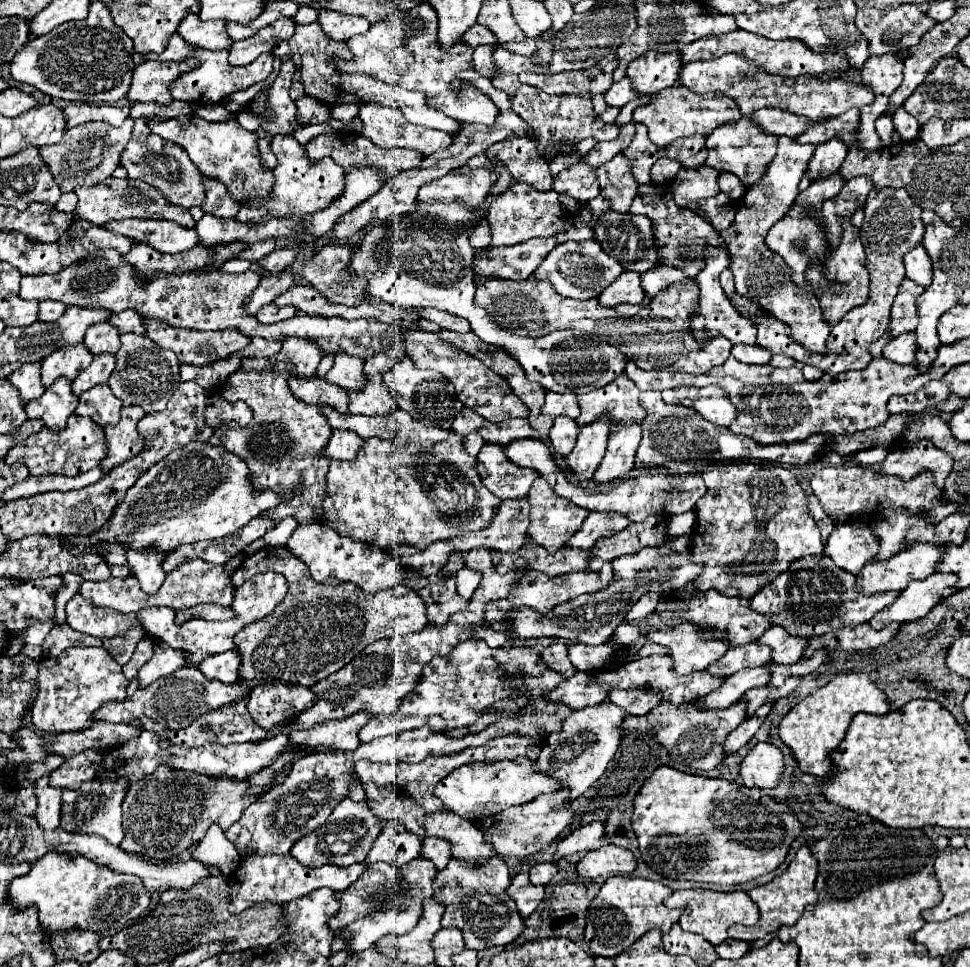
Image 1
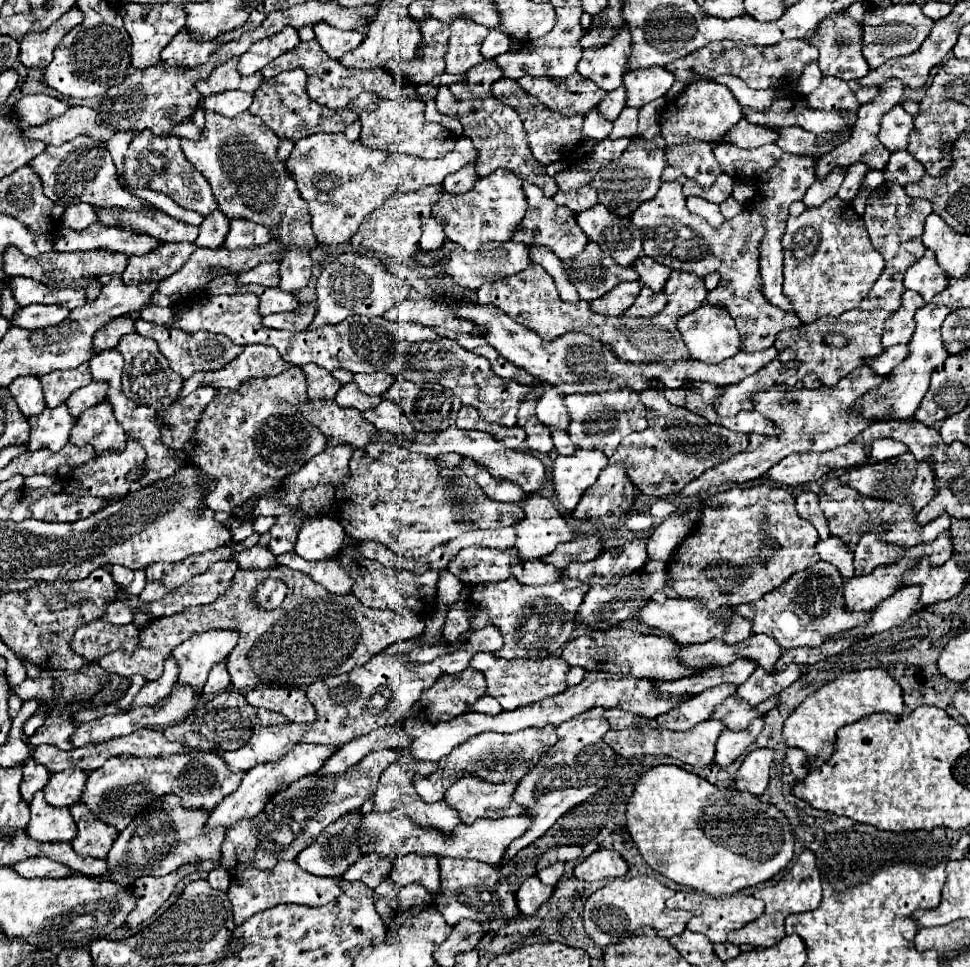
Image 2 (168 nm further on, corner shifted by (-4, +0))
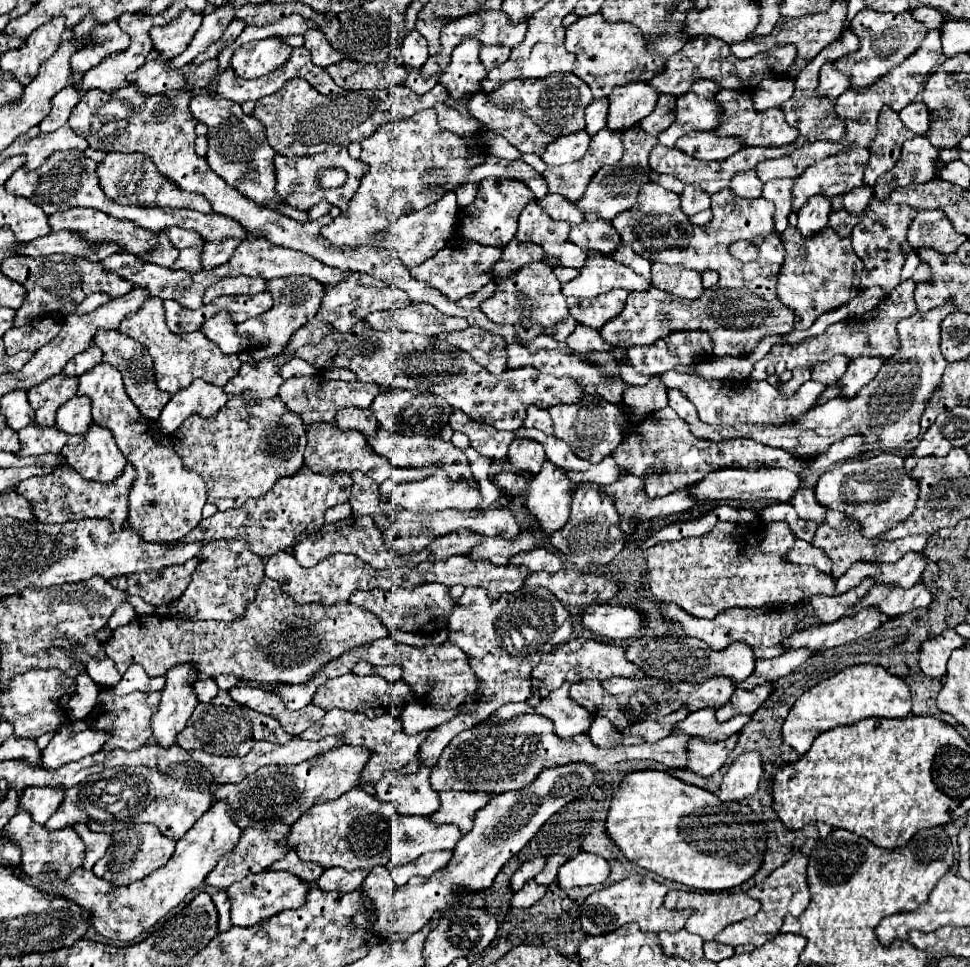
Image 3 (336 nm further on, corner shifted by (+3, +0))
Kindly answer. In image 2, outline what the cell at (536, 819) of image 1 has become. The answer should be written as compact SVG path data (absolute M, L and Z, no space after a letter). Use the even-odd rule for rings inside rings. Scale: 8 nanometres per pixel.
M370 811L362 815L360 825L356 827L356 839L360 843L362 855L388 855L388 857L404 857L410 853L416 855L436 855L436 857L468 857L478 859L490 865L498 865L502 861L502 855L506 847L520 837L526 827L530 825L530 819L526 815L516 817L504 817L504 819L478 819L472 825L456 825L456 831L452 835L444 835L440 829L434 827L416 827L406 815L400 815L398 811L392 813L380 813Z

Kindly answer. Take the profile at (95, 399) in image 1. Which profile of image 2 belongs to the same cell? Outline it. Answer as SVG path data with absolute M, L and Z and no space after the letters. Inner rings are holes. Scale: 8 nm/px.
M108 401L98 403L96 407L80 415L72 429L70 441L76 447L86 447L86 443L92 445L96 455L102 455L106 451L122 451L126 447L124 429L120 427L120 423L116 423L114 411Z

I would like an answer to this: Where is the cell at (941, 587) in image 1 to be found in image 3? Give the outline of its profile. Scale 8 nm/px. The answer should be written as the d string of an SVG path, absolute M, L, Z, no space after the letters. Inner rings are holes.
M867 607L867 609L861 609L857 615L845 615L833 623L797 631L797 635L791 635L791 639L785 643L785 647L791 647L791 649L807 647L811 651L831 649L837 645L851 643L851 641L859 639L861 635L875 631L885 621L887 621L887 615L883 615L877 607Z

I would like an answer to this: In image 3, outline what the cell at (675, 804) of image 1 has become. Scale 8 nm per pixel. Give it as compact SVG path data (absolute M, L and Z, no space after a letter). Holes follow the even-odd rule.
M633 771L615 791L607 833L639 867L693 889L723 891L753 877L767 853L769 825L739 821L739 817L753 817L751 807L721 803L711 791L683 783L665 771Z

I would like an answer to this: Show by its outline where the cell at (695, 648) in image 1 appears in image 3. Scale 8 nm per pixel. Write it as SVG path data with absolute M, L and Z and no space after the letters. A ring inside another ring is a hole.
M569 639L567 643L563 643L561 647L557 647L555 651L551 651L549 655L545 655L545 659L541 659L541 663L533 669L533 679L543 681L541 687L545 687L547 691L553 691L557 687L561 687L563 681L583 681L583 679L611 679L611 677L637 677L643 679L647 677L645 671L641 667L637 667L635 663L631 663L625 657L625 647L623 645L615 645L615 643L601 643L601 641L593 641L593 639Z

